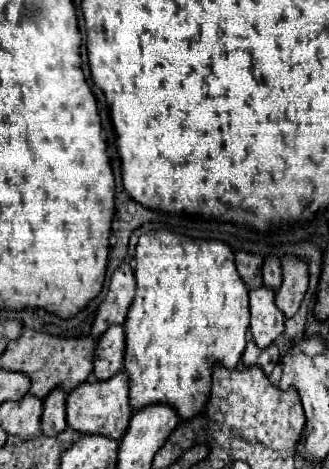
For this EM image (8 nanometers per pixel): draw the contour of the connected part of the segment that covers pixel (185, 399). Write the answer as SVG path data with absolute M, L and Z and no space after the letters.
M151 230L139 236L135 248L135 298L129 306L125 328L125 372L129 372L129 398L135 410L163 402L171 404L185 420L195 416L207 402L211 390L211 368L215 362L235 368L241 360L249 328L249 290L237 276L231 248L221 240L199 242L171 230Z

